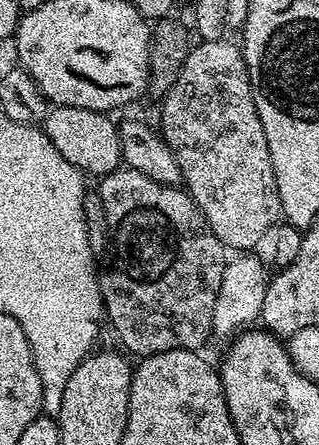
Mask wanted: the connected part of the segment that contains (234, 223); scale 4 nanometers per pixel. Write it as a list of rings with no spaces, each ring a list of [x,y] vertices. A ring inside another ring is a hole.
[[[205,40],[192,47],[177,82],[173,82],[173,90],[162,97],[163,113],[159,120],[163,123],[163,140],[169,150],[173,150],[183,175],[182,187],[191,195],[201,214],[205,214],[205,222],[209,222],[213,234],[217,234],[228,250],[255,250],[281,220],[277,178],[269,158],[269,142],[265,142],[265,130],[253,102],[242,47],[238,43],[230,44],[229,40]]]

